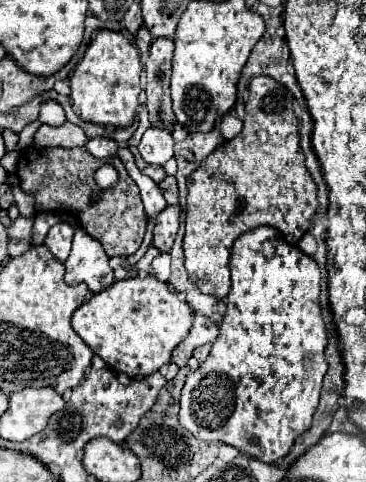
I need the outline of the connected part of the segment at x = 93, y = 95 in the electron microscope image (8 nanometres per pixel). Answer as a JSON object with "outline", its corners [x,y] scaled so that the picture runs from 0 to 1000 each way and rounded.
{"outline":[[[276,58],[243,87],[227,124],[205,137],[194,166],[194,216],[205,237],[232,253],[276,261],[342,266],[363,253],[385,195],[385,129],[380,108],[358,83],[331,66]]]}

